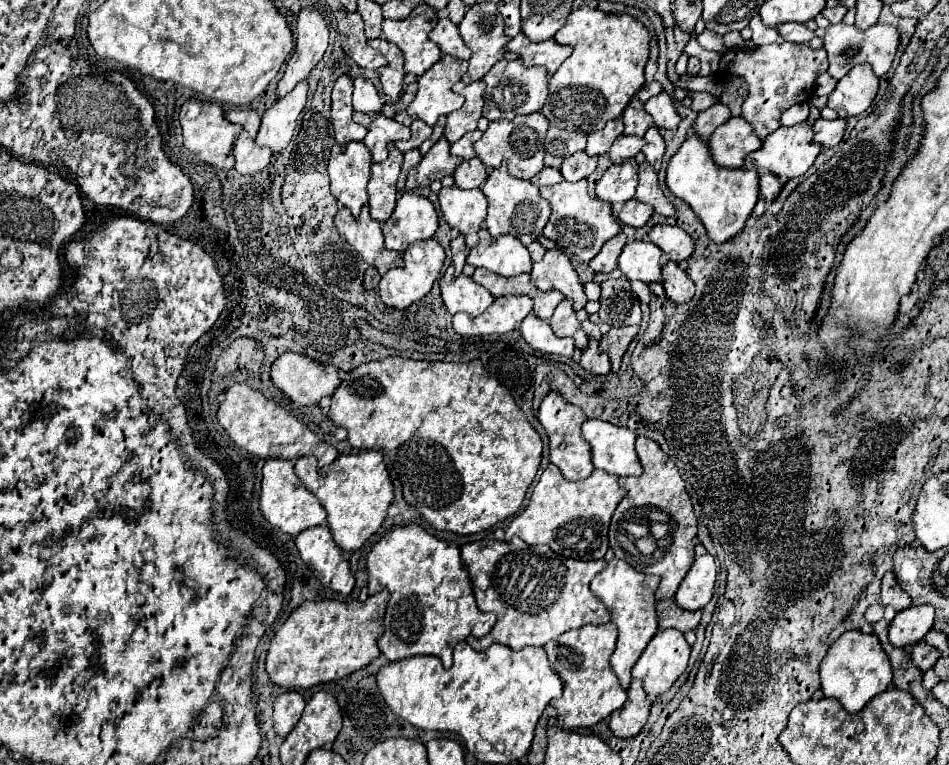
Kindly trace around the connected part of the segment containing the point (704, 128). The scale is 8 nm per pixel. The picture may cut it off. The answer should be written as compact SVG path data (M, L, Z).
M717 102L711 108L699 112L699 116L695 120L695 126L693 126L695 128L695 134L701 136L701 138L709 138L715 132L715 128L721 126L723 122L727 122L729 118L731 118L729 106Z

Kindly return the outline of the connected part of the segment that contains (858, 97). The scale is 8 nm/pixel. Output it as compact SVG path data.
M859 64L845 74L835 90L829 94L827 106L833 108L841 118L863 114L875 100L879 90L879 78L873 74L869 64Z

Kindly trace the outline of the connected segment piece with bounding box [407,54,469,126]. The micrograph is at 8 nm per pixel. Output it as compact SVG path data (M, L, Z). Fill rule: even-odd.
M443 54L441 60L419 78L419 92L409 104L407 114L425 120L429 126L435 126L439 116L459 110L465 98L461 94L455 94L451 88L463 78L467 68L469 62Z

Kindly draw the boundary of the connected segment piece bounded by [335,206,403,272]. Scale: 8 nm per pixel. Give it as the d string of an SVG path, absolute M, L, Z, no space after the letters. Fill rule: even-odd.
M365 206L359 216L341 208L335 216L335 226L339 234L377 270L385 272L389 268L403 266L401 254L385 248L381 224L369 216L369 206Z

